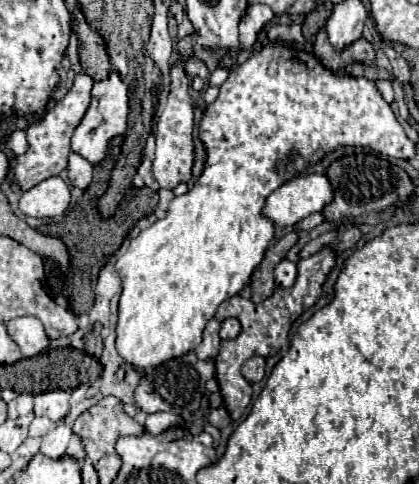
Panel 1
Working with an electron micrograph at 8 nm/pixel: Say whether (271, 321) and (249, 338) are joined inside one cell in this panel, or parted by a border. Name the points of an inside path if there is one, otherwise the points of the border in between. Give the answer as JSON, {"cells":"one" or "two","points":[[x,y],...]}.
{"cells":"one","points":[[259,331]]}

